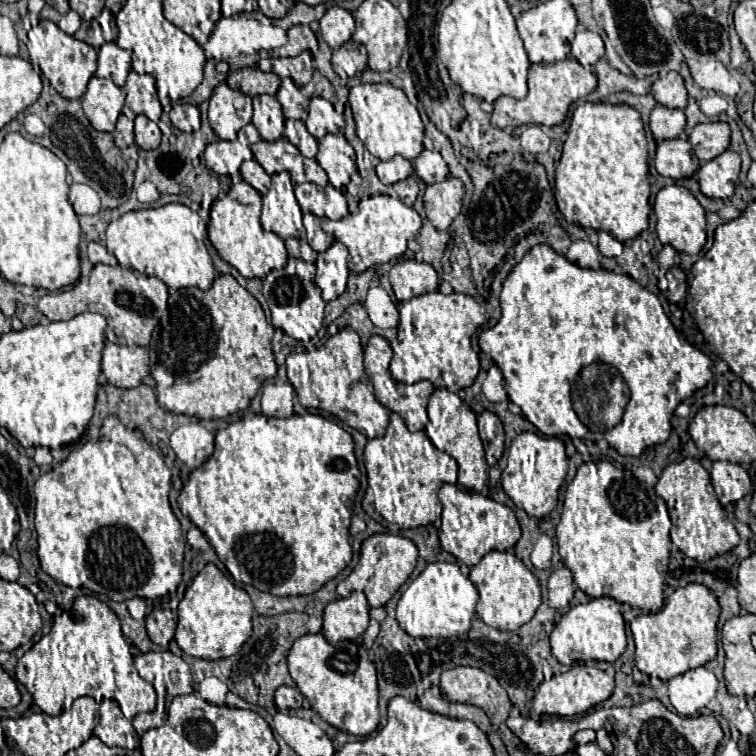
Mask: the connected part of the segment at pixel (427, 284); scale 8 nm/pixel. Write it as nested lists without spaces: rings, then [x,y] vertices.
[[[406,259],[406,261],[398,261],[390,269],[390,283],[396,293],[396,299],[408,301],[416,295],[436,291],[440,285],[440,277],[432,265]]]

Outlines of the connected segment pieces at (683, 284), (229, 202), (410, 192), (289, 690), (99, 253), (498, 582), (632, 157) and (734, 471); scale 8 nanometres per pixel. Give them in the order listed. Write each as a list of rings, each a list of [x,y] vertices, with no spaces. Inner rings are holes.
[[[672,267],[664,278],[658,281],[658,288],[670,303],[683,307],[688,291],[688,283],[684,271],[680,267]]]
[[[248,183],[234,185],[224,199],[212,203],[210,221],[208,221],[208,239],[216,247],[218,255],[236,267],[242,277],[266,277],[272,269],[284,269],[288,253],[284,241],[278,235],[266,233],[260,225],[262,197]]]
[[[408,177],[408,179],[404,179],[404,181],[398,181],[398,183],[394,185],[394,191],[396,191],[396,195],[398,195],[398,199],[400,199],[402,203],[406,203],[408,207],[412,207],[414,201],[416,201],[416,197],[418,197],[416,177]]]
[[[280,687],[280,689],[276,689],[276,705],[278,705],[278,709],[300,709],[302,701],[304,701],[304,697],[296,687]]]
[[[88,243],[88,259],[92,263],[104,263],[104,265],[118,265],[118,259],[106,251],[102,243]]]
[[[490,551],[482,557],[478,565],[470,569],[470,581],[476,585],[480,593],[480,601],[476,605],[478,617],[500,631],[514,631],[528,623],[536,609],[540,607],[540,583],[532,575],[532,571],[512,553]]]
[[[580,103],[555,170],[554,192],[566,223],[606,231],[622,243],[636,239],[648,227],[650,215],[648,143],[640,113],[626,103]]]
[[[716,461],[710,475],[712,475],[712,485],[718,495],[718,501],[722,505],[736,503],[738,499],[742,499],[752,491],[750,475],[736,463]]]

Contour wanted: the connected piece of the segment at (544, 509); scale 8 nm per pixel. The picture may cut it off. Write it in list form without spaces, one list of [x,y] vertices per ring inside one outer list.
[[[520,433],[514,437],[508,453],[508,465],[502,471],[502,487],[506,495],[536,519],[546,517],[556,505],[560,487],[568,471],[568,457],[564,453],[564,443],[558,437],[544,437],[538,433]]]

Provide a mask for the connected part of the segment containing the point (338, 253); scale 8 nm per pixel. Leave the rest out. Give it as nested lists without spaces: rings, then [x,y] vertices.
[[[332,243],[316,261],[316,285],[322,289],[322,299],[332,301],[346,289],[348,279],[348,249],[342,243]]]

